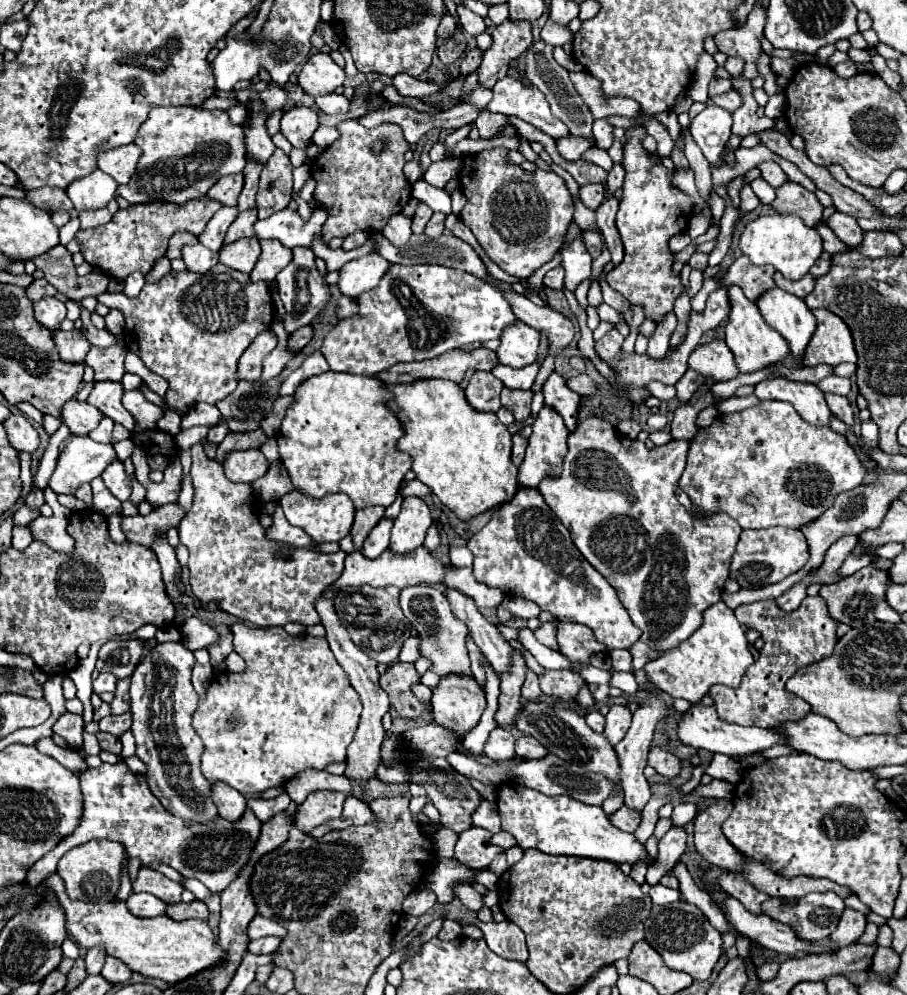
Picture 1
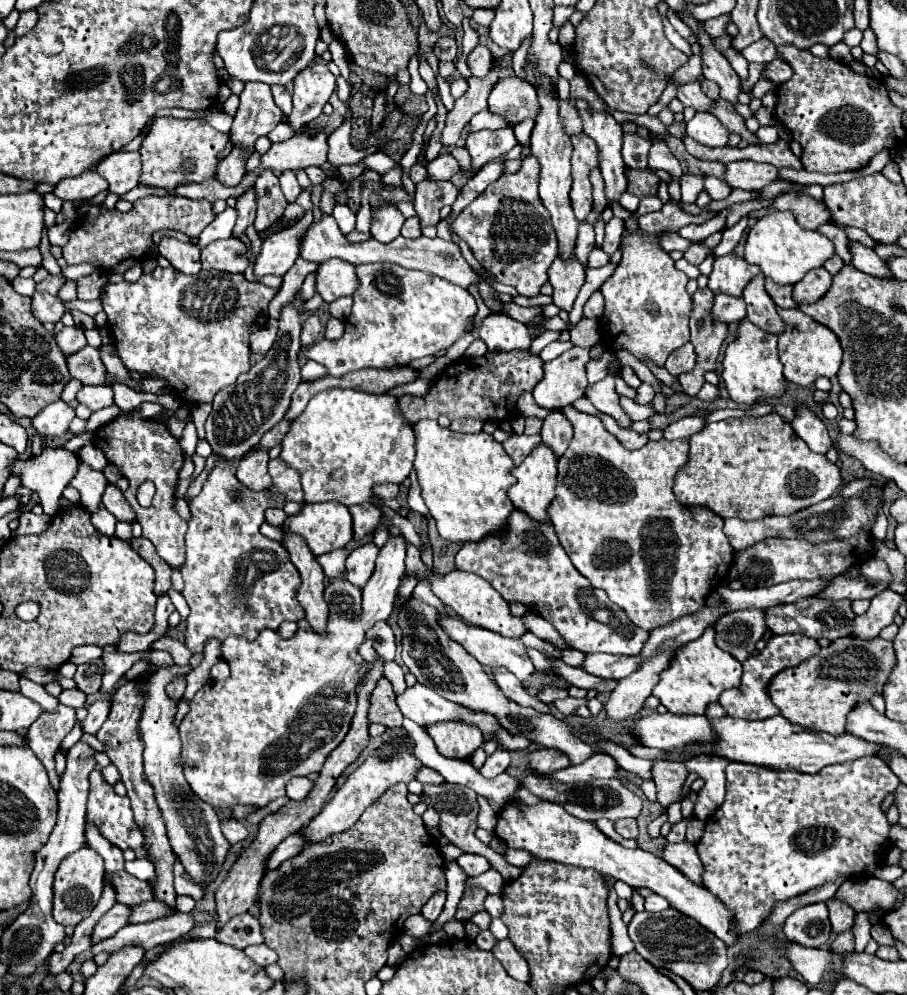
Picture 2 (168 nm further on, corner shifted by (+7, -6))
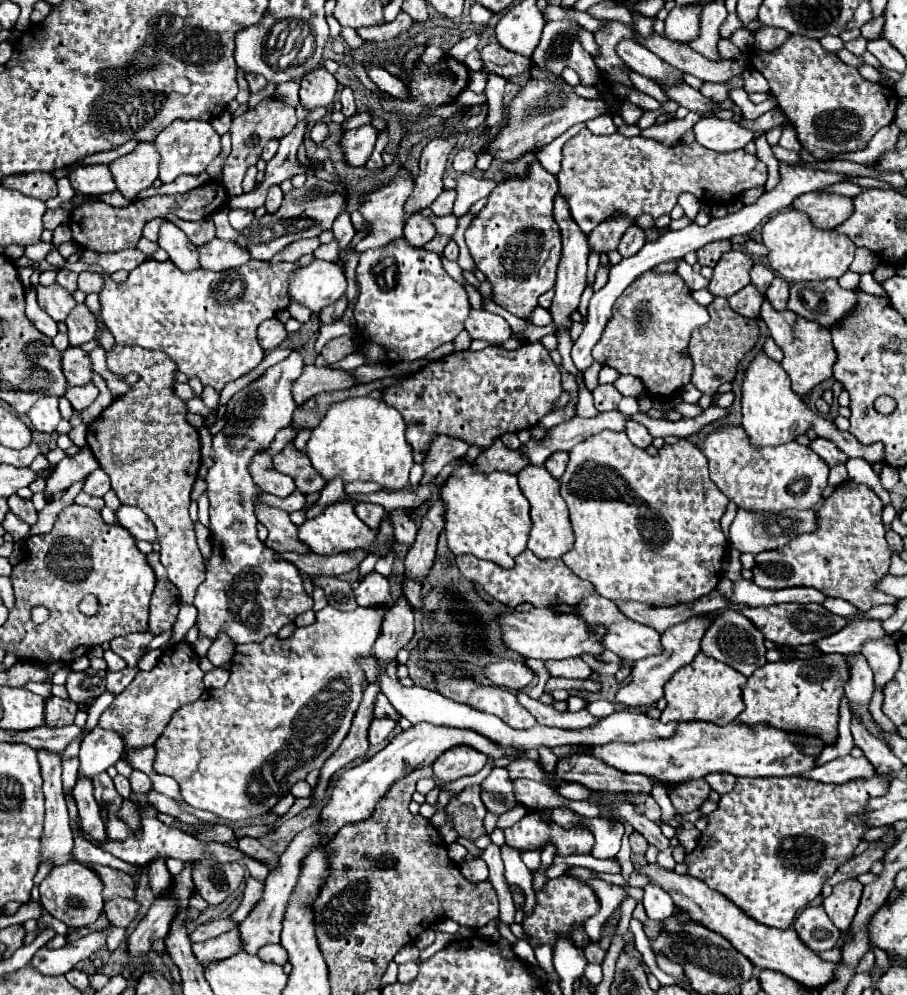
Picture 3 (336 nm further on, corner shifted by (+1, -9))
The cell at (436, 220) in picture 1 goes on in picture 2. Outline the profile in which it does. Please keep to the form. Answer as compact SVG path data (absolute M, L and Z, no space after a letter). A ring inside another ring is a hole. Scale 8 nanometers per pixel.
M419 182L415 194L415 212L421 220L421 226L437 226L441 220L439 210L445 204L453 204L459 194L459 188L453 182Z

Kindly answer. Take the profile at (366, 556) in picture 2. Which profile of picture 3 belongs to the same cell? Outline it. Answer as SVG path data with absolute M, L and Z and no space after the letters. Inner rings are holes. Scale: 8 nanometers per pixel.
M375 571L369 573L355 589L355 601L361 607L381 607L387 611L389 607L393 607L389 581Z

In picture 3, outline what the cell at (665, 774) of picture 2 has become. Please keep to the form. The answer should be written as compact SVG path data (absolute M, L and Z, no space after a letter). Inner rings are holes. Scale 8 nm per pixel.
M693 779L687 783L679 783L679 787L669 793L669 797L677 813L685 815L699 809L709 799L709 793L711 793L711 787L705 779Z

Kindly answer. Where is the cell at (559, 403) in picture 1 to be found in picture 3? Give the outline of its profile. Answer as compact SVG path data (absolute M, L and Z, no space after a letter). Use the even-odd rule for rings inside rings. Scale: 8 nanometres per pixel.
M565 451L555 453L555 455L551 455L551 457L547 459L545 469L551 473L551 477L561 479L561 475L563 475L563 471L565 471L565 467L567 467L567 461L569 461L569 455L567 455Z

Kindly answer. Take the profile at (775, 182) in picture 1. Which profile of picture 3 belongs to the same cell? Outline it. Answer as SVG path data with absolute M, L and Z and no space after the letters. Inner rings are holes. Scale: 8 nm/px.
M581 129L563 145L561 171L557 173L559 193L569 205L571 219L589 235L603 219L623 215L635 221L647 213L653 219L671 213L681 193L691 193L703 205L725 205L729 197L739 197L751 187L765 185L767 167L743 149L733 153L707 151L699 143L675 143L671 147L645 139L623 137L619 133L597 137Z

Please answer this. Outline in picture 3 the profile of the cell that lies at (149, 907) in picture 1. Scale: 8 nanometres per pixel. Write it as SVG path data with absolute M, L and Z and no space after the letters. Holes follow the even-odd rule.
M109 931L103 933L91 933L83 939L77 939L61 949L49 949L49 947L41 947L35 957L33 957L33 967L39 969L43 975L65 975L67 971L73 969L75 963L89 959L91 955L95 955L101 945L105 945Z

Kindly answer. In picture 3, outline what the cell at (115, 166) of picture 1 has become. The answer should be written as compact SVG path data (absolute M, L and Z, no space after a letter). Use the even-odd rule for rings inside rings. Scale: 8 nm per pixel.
M139 143L131 153L115 159L111 165L117 189L127 199L153 185L159 177L159 153L153 143Z

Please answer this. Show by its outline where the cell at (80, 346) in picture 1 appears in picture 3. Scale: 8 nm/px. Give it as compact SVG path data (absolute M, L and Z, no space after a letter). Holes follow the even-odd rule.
M77 305L65 319L67 335L71 347L79 347L85 341L91 341L95 337L95 317L87 309L87 305Z

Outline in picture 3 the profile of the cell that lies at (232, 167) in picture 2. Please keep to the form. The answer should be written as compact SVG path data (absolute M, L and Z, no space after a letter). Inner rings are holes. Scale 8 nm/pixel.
M275 97L263 99L257 107L247 109L245 113L233 117L231 131L229 131L231 133L231 141L233 141L233 151L227 157L225 167L223 167L223 185L229 191L229 195L241 195L243 193L241 181L245 177L247 167L251 167L251 165L255 165L259 161L261 151L263 151L263 147L267 145L269 139L281 139L281 137L285 137L287 133L291 133L291 129L295 127L295 123L297 123L295 109L289 107L289 105L285 105L283 101L275 99Z

